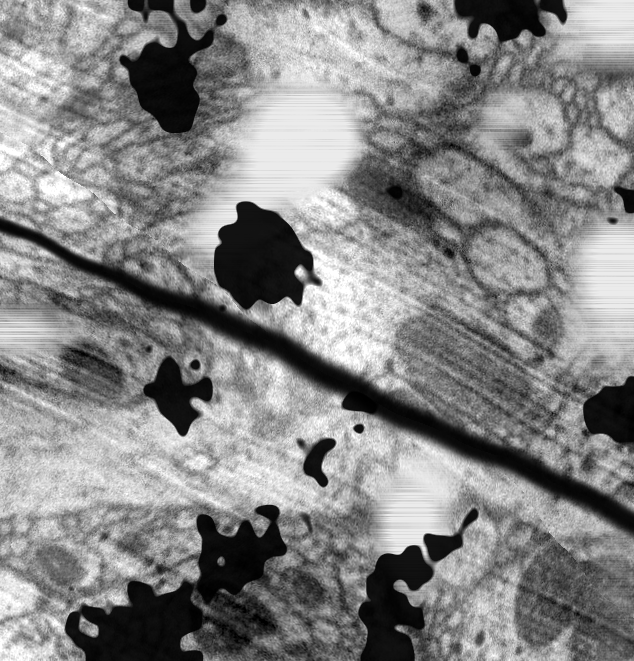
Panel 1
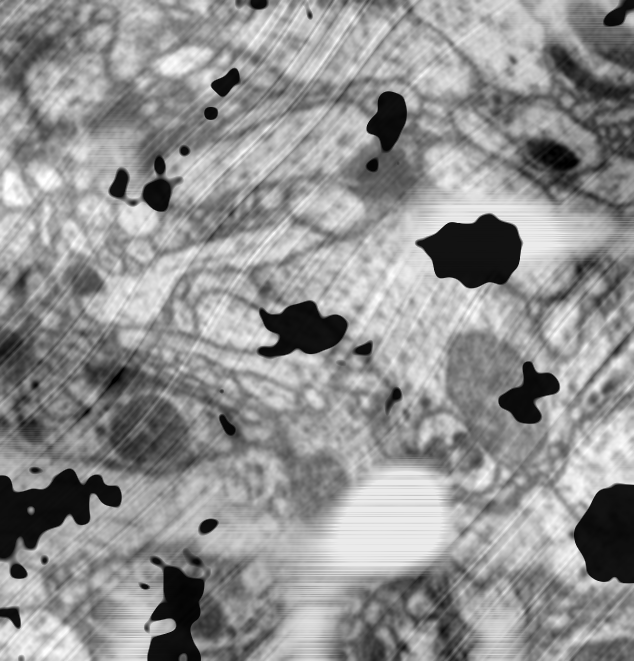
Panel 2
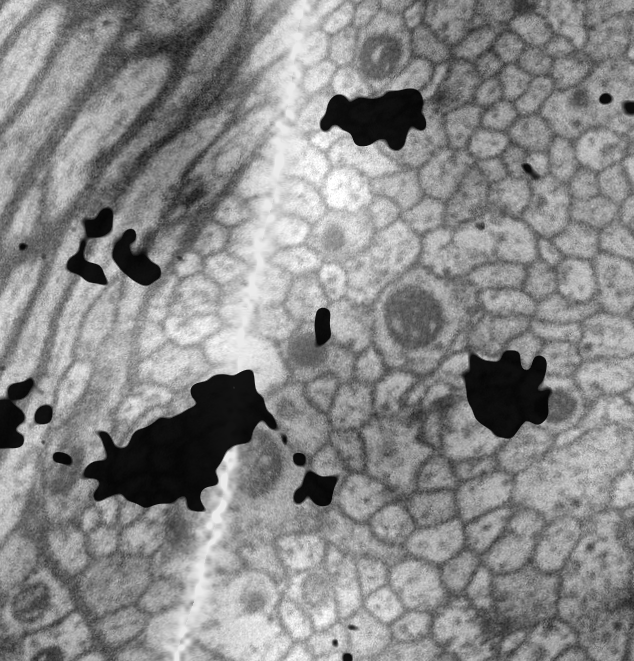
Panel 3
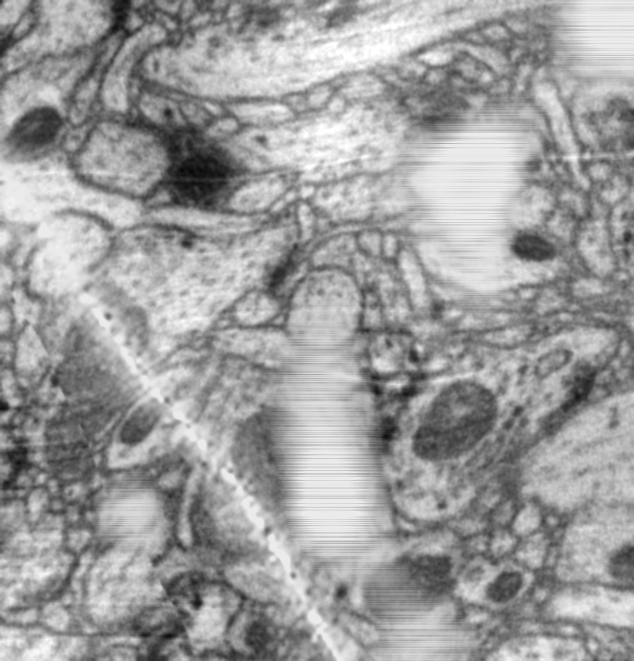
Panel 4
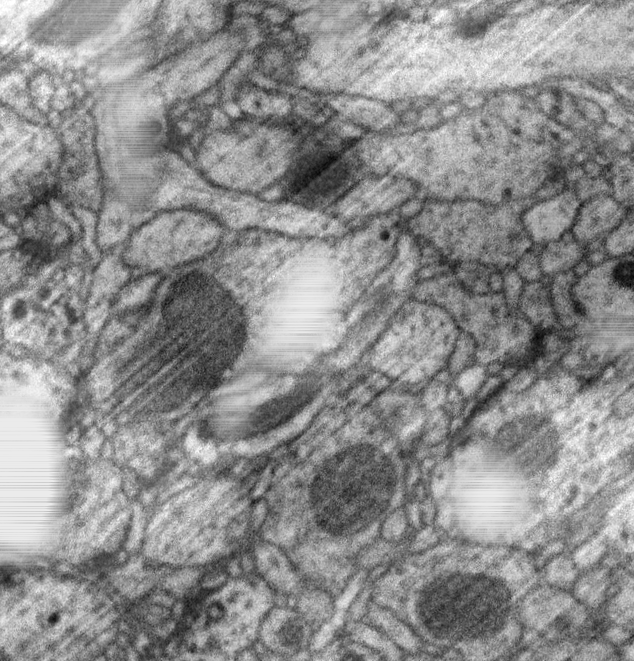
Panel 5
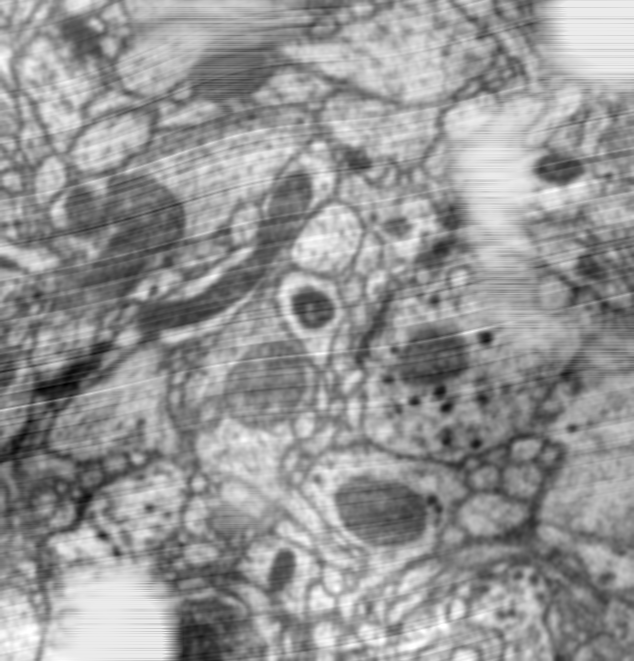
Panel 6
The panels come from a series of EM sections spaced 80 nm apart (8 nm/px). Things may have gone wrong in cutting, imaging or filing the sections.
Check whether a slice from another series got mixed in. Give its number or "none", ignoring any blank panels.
3

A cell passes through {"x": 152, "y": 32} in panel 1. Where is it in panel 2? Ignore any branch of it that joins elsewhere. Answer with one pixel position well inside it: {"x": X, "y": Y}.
{"x": 184, "y": 59}

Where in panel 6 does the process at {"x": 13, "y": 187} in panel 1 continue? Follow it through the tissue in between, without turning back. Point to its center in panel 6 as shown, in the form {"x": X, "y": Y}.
{"x": 517, "y": 114}

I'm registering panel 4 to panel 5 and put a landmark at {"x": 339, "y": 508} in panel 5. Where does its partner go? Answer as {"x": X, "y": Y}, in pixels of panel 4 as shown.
{"x": 266, "y": 477}

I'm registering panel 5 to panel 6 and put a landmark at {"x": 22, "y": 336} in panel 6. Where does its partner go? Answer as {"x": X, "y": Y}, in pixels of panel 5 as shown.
{"x": 95, "y": 437}

